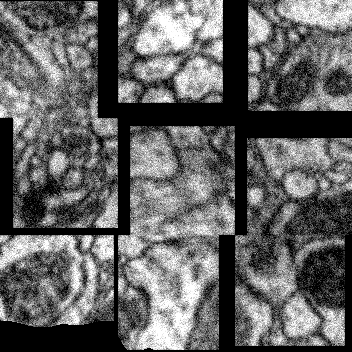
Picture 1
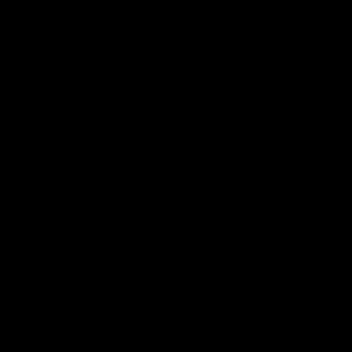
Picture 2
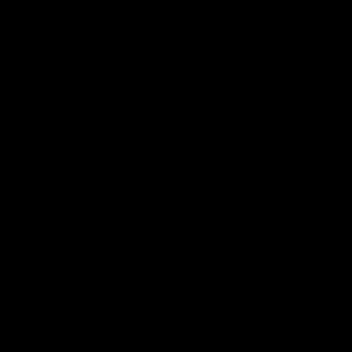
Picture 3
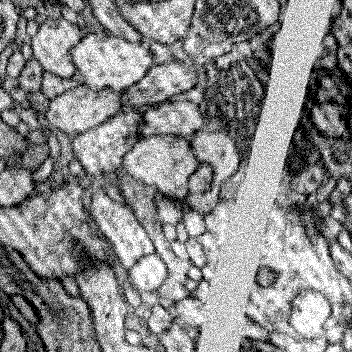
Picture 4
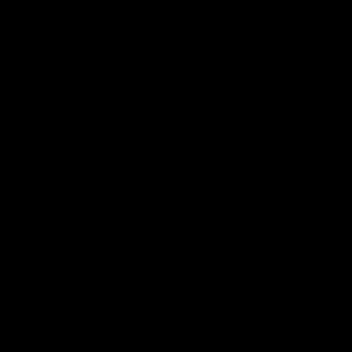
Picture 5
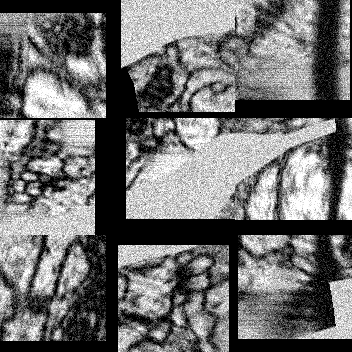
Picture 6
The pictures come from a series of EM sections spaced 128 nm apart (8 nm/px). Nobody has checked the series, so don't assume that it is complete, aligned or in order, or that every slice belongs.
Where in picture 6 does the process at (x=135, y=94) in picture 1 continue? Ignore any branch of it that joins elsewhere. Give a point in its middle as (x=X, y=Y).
(x=59, y=113)

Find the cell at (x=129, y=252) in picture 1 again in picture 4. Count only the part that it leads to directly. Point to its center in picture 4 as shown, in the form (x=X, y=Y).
(x=145, y=277)

